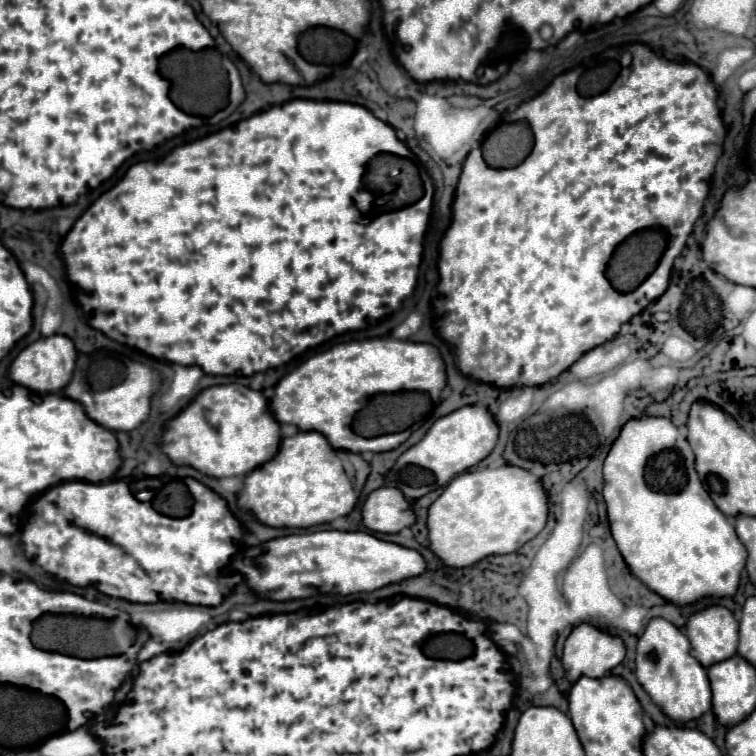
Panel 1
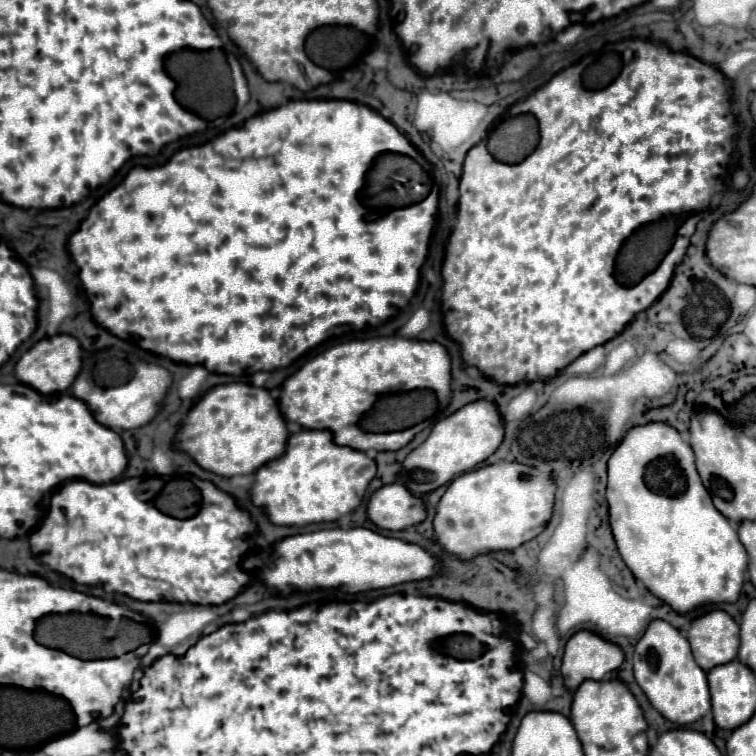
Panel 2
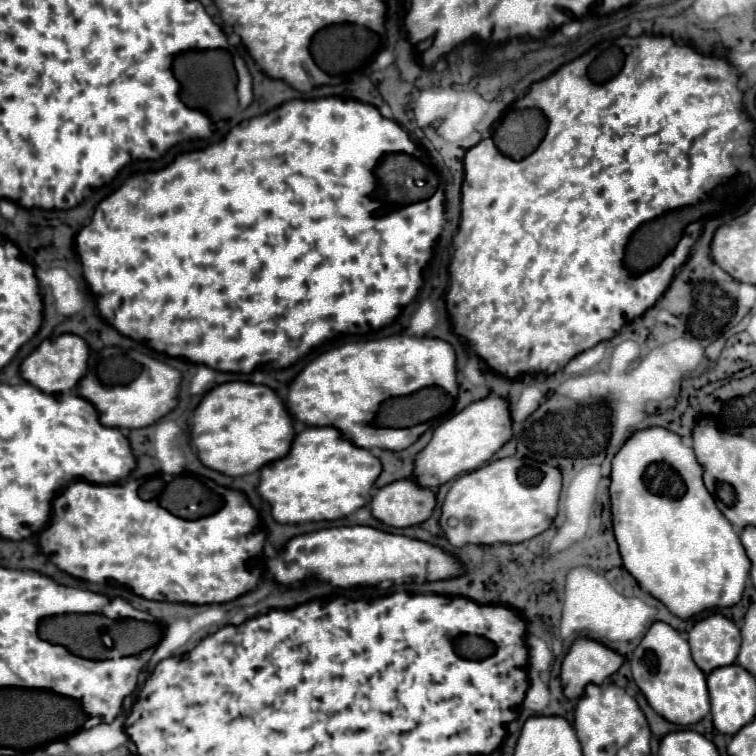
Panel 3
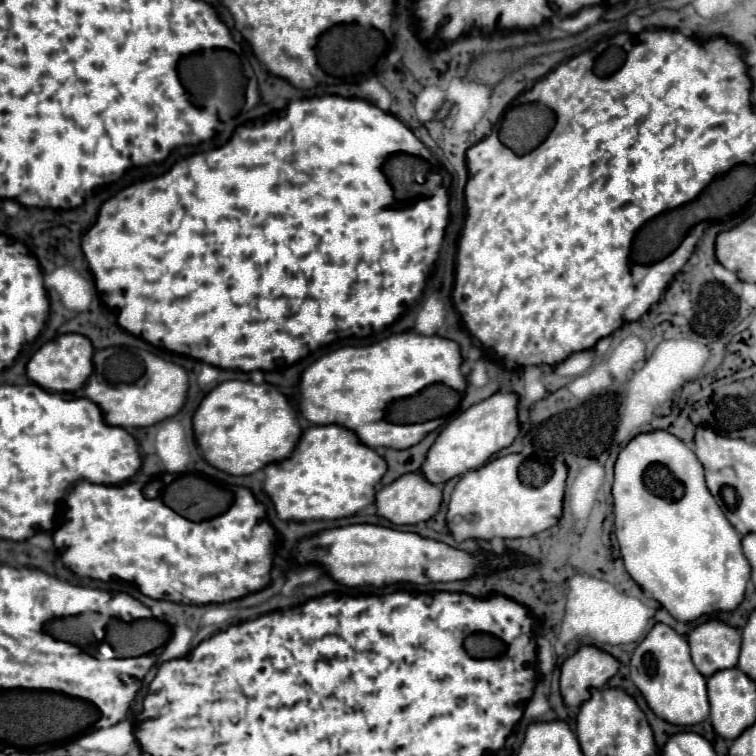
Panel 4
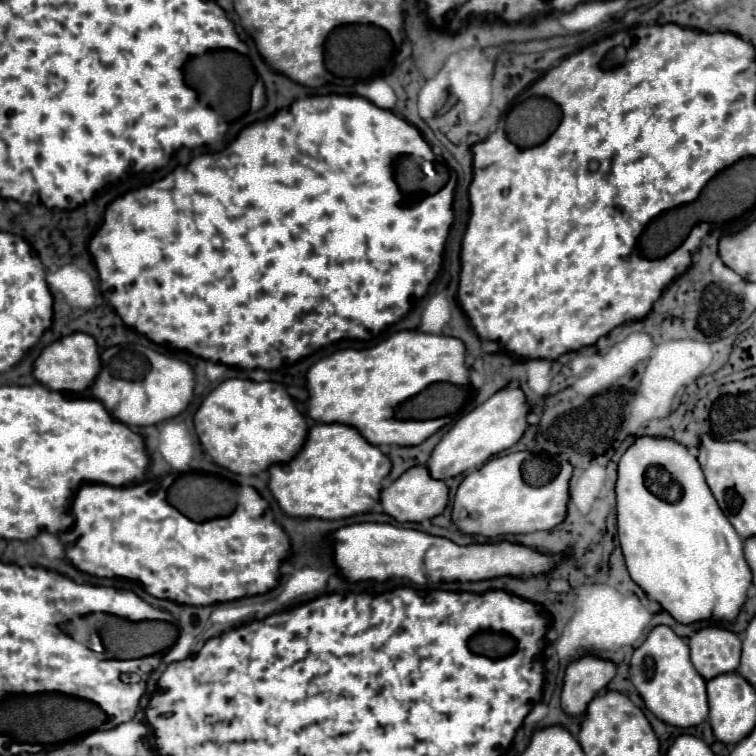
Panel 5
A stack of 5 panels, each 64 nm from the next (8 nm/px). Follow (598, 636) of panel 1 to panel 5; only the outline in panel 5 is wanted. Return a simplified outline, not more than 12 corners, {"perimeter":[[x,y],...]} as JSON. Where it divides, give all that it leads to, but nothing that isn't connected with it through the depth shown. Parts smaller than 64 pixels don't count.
{"perimeter":[[584,656],[564,676],[562,710],[584,716],[616,666]]}

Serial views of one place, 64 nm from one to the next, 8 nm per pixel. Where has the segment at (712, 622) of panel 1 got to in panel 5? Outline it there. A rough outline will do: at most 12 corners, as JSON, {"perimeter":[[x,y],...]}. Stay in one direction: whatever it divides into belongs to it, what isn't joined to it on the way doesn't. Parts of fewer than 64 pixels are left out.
{"perimeter":[[720,628],[682,638],[704,680],[736,672],[740,638]]}

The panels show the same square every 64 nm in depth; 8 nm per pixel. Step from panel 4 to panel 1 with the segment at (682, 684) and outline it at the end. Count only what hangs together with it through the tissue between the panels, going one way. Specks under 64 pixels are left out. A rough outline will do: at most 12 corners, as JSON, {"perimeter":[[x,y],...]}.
{"perimeter":[[668,620],[636,646],[636,678],[672,720],[712,706],[708,668]]}

